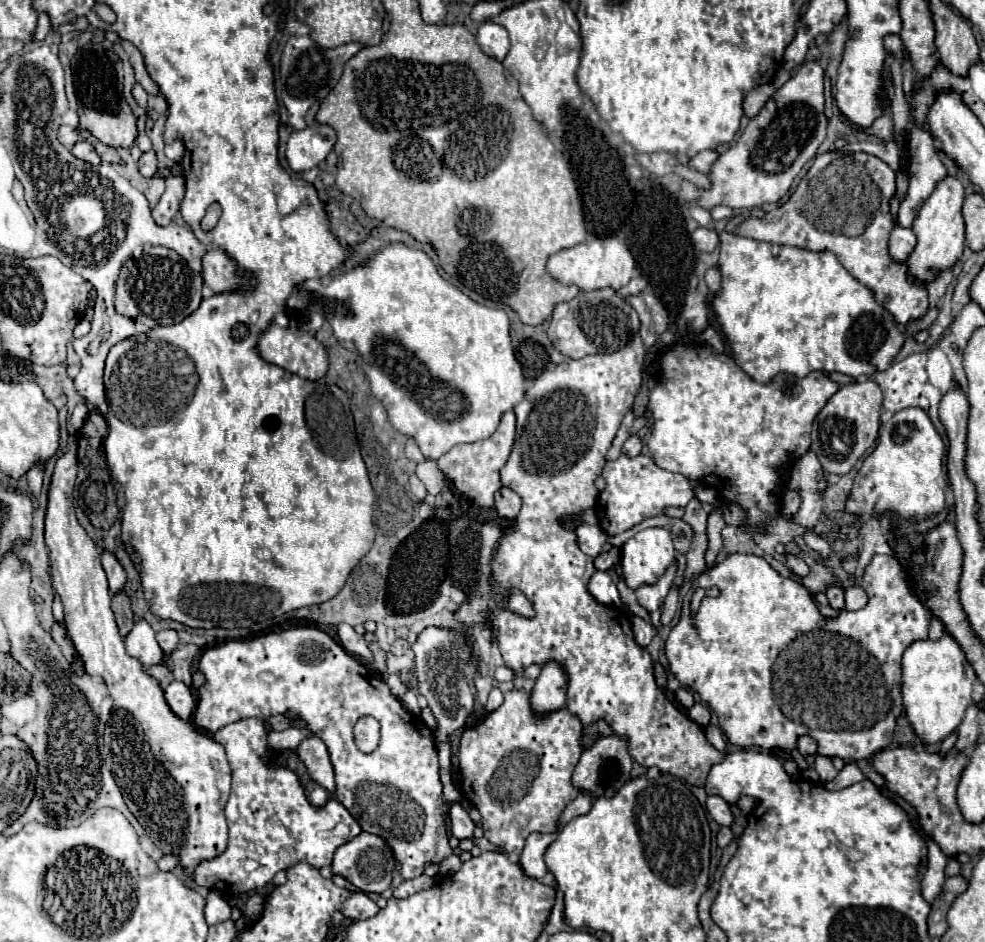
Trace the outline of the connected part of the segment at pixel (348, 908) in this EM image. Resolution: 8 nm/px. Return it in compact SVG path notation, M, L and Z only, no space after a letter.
M354 892L348 900L342 902L340 912L350 918L350 920L366 920L378 914L378 906L364 894L364 892Z

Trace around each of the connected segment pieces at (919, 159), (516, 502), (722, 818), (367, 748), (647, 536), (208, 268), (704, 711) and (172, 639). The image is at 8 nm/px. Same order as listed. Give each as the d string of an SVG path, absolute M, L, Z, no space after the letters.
M912 122L910 138L908 138L908 154L910 154L910 186L900 202L898 210L898 226L912 228L922 202L932 194L938 180L946 176L946 168L938 156L936 140L926 126L918 126Z
M500 488L496 492L496 510L502 518L508 518L508 520L514 520L520 512L520 506L522 506L522 498L510 490L510 488Z
M708 796L706 808L708 808L710 816L714 818L714 822L718 822L720 826L732 826L734 816L730 812L730 806L720 796Z
M362 716L356 724L356 740L358 740L358 748L362 752L372 752L374 750L374 740L378 740L378 728L380 724L372 718L372 716Z
M646 528L632 536L620 554L624 582L628 588L656 584L670 562L676 558L676 550L670 532L664 528Z
M210 248L202 256L202 278L214 294L246 286L246 278L238 274L234 260L230 260L222 250L216 248Z
M694 704L692 708L688 708L688 714L700 726L708 726L708 722L710 722L710 710L704 704Z
M162 630L156 634L156 640L158 640L160 648L164 650L164 654L170 654L178 644L178 634L174 630Z

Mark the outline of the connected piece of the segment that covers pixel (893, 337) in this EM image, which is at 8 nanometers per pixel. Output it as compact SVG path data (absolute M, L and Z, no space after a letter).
M720 232L718 268L722 272L722 288L710 302L710 308L736 364L760 384L770 384L772 378L782 372L794 374L796 378L812 370L842 372L852 378L862 374L870 376L886 370L904 346L904 336L894 316L876 302L872 290L860 284L830 250L814 252Z

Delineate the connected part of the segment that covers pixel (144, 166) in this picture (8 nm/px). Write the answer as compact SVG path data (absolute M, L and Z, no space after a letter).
M154 152L142 154L138 166L140 166L140 174L142 174L144 178L152 178L152 176L156 174L156 156L154 156Z

